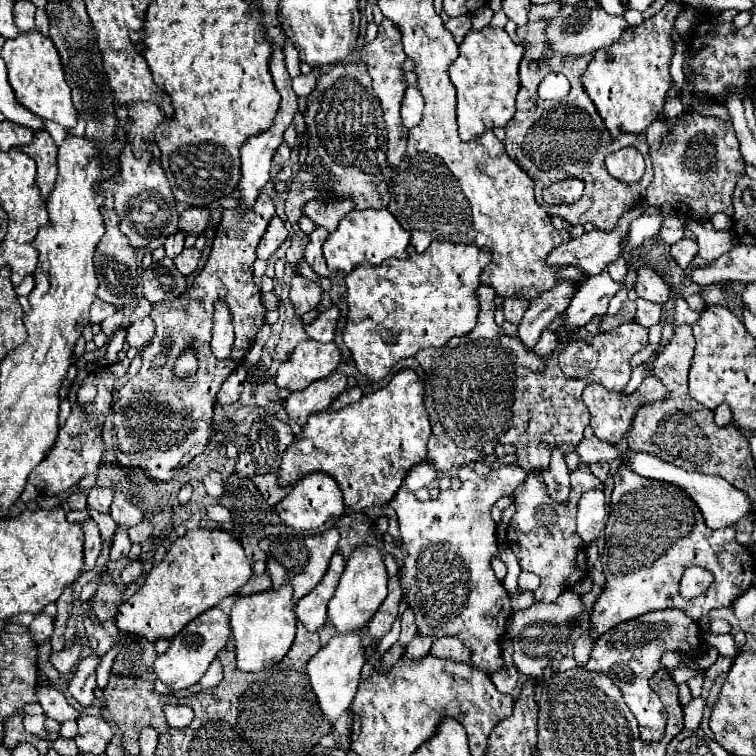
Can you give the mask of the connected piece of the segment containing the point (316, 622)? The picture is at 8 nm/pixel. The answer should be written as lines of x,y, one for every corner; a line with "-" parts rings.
337,550
331,558
331,564
327,568
327,574
321,578
319,586
315,590
311,590
311,594
305,594
305,598
301,598
297,602
297,618
303,622
303,626
311,632
317,632
325,620
327,620
327,602
333,596
337,582
341,578
345,570
345,558
343,554

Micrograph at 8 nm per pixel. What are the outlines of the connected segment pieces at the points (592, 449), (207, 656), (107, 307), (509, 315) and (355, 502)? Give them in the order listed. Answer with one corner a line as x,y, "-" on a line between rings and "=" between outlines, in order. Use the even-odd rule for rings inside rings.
583,438
577,444
577,454
581,458
581,462
585,464
595,464
595,462
611,462
613,458
619,456
619,450
613,444
607,444
599,438
=
217,606
211,610
205,610
203,614
199,614
199,618
195,618
195,622
187,624
179,634
175,634
175,638
171,638
169,650
165,654
159,654
157,660
153,662
153,672
171,690
189,688
201,680
201,676
207,672
211,660
217,656
219,650
225,648
229,636
231,636
229,616
=
95,298
95,302
91,304
91,318
89,320
91,320
91,324
101,324
111,314
115,314
115,306
=
505,300
503,302
503,314
505,314
505,322
511,322
511,324
519,324
525,310
527,310
529,302
525,300
=
405,368
393,376
387,388
367,394
339,412
325,410
311,414
307,426
283,454
279,484
287,486
299,482
305,474
327,472
341,486
345,506
351,510
361,512
367,506
391,502
407,472
427,458
431,424
423,394
425,390
415,370
-
307,442
313,446
311,452
303,452

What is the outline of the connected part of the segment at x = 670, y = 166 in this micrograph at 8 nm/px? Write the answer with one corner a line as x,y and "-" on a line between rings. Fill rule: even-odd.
687,110
677,118
655,120
645,134
655,170
655,178
645,194
649,204
669,204
685,218
709,218
715,212
733,216
731,194
739,176
745,172
745,162
729,120

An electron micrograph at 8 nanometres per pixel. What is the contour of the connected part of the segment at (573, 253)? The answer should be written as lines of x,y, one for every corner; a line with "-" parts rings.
645,204
633,206
631,210
627,210
627,214
623,214
623,218
619,218
619,226
615,226
615,230
605,232
605,230
591,230
585,232
581,238
573,238
567,244
561,244
559,248
555,248
549,256
547,256
547,264
549,266
577,266
581,270
585,270
587,274
601,274
605,270
605,266
609,266
611,262
615,262
621,252
623,252
623,240
629,236
631,230
631,220
639,218
645,212

